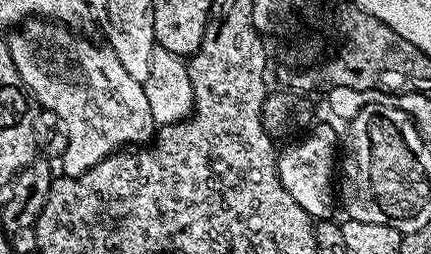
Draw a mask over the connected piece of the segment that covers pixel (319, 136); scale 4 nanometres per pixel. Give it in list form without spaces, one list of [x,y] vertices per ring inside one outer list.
[[[320,123],[314,124],[304,136],[280,150],[277,159],[279,179],[287,195],[291,195],[291,199],[295,199],[295,203],[299,203],[299,207],[303,207],[303,211],[307,211],[314,219],[329,219],[334,216],[335,158],[338,153],[336,131],[331,126]]]

